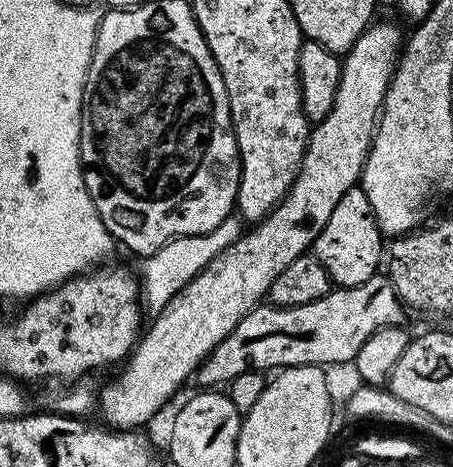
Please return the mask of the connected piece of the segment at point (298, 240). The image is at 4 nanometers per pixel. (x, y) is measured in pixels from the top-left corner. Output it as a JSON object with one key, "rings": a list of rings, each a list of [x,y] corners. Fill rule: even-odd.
{"rings":[[[377,24],[366,28],[348,52],[344,53],[341,62],[339,90],[335,90],[335,104],[327,118],[316,121],[312,125],[309,141],[303,154],[301,168],[297,171],[295,182],[289,188],[279,204],[276,204],[264,220],[254,223],[250,230],[242,231],[233,244],[213,258],[185,286],[178,290],[161,312],[152,317],[153,325],[138,339],[131,355],[124,361],[125,369],[114,384],[109,384],[99,392],[99,408],[105,411],[104,423],[113,430],[137,430],[145,424],[177,391],[185,379],[192,377],[197,369],[209,359],[209,355],[243,322],[243,318],[251,309],[258,307],[268,297],[271,282],[295,262],[295,258],[306,255],[312,249],[315,238],[323,226],[327,226],[327,218],[339,206],[339,198],[347,194],[347,190],[358,187],[361,171],[373,141],[373,129],[377,126],[377,117],[381,103],[387,94],[387,86],[393,77],[393,69],[399,59],[403,47],[403,32],[393,24]]]}

